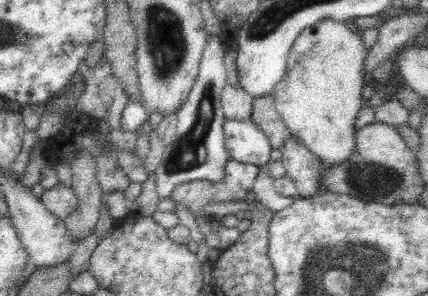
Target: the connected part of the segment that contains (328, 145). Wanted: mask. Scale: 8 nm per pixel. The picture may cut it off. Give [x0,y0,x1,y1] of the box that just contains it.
[273,18,368,166]

